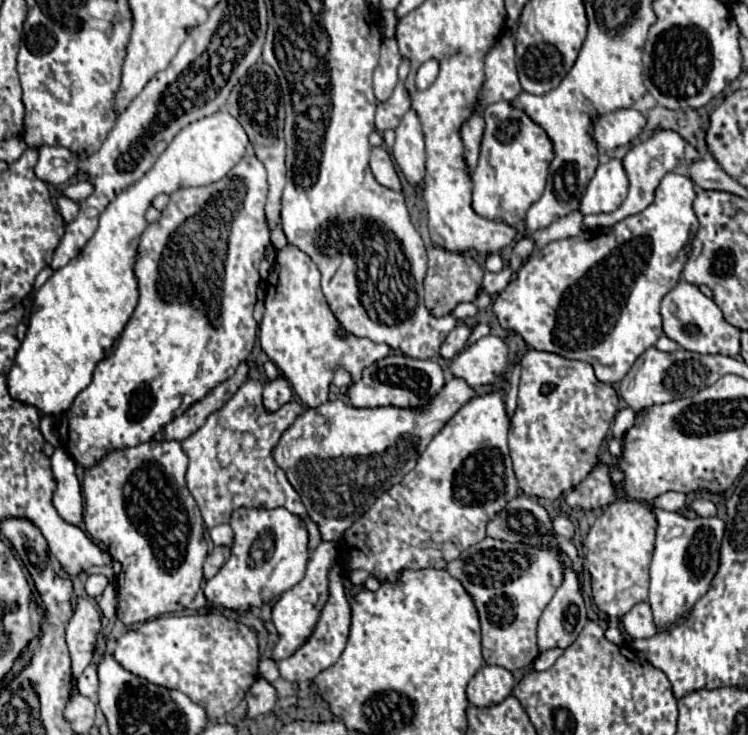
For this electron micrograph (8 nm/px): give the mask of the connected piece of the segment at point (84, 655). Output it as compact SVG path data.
M80 598L74 606L74 616L66 626L66 644L72 658L72 676L78 678L94 658L94 644L100 632L100 614L94 606Z

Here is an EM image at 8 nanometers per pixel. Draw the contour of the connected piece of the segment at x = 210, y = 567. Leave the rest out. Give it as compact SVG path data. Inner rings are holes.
M214 546L204 564L204 578L212 578L222 568L222 564L228 560L228 556L230 556L228 546Z

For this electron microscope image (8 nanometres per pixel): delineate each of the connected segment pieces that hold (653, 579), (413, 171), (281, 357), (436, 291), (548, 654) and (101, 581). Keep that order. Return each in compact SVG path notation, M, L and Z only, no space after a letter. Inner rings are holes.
M654 508L658 530L656 550L650 564L650 608L658 630L670 630L708 592L720 564L720 543L725 523L720 518L686 518L678 512ZM712 533L714 536L712 536ZM715 540L715 542L714 542Z
M410 108L396 126L394 160L410 184L422 184L424 178L424 136L418 114Z
M288 244L284 250L276 250L276 264L270 272L264 300L266 310L260 324L260 346L292 384L304 406L316 408L316 404L328 400L328 388L338 368L348 370L352 381L356 382L364 368L390 354L388 344L374 344L372 340L358 338L350 332L344 336L338 334L344 328L332 314L320 290L320 272L308 254Z
M428 248L428 274L424 280L426 308L434 316L446 316L458 302L472 302L480 292L482 274L482 268L476 264L476 260L472 260L472 256L450 254L442 248Z
M550 648L546 652L540 652L540 656L534 660L534 668L536 670L548 670L562 652L564 652L564 648Z
M92 574L92 576L88 576L88 580L86 580L86 594L92 596L92 598L98 598L106 586L108 586L106 576L102 576L102 574Z

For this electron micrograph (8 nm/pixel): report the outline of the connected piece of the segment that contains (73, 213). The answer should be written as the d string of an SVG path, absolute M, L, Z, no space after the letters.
M58 196L56 206L58 206L58 212L62 214L62 218L64 218L66 222L72 222L72 220L78 216L78 208L80 208L78 202L74 202L74 200L66 198L66 196Z

